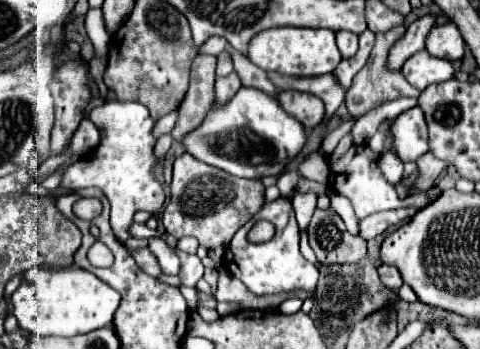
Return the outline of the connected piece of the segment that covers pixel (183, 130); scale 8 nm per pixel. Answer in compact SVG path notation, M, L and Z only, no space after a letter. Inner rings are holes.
M198 54L192 62L190 88L184 102L180 104L180 114L174 130L170 132L174 140L182 140L192 128L200 126L210 104L214 102L214 80L216 80L216 58Z

